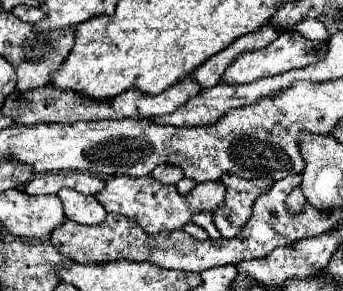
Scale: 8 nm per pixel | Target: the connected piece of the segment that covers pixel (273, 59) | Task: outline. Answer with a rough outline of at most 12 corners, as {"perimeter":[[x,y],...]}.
{"perimeter":[[281,33],[239,55],[223,83],[243,85],[321,61],[327,41]]}

